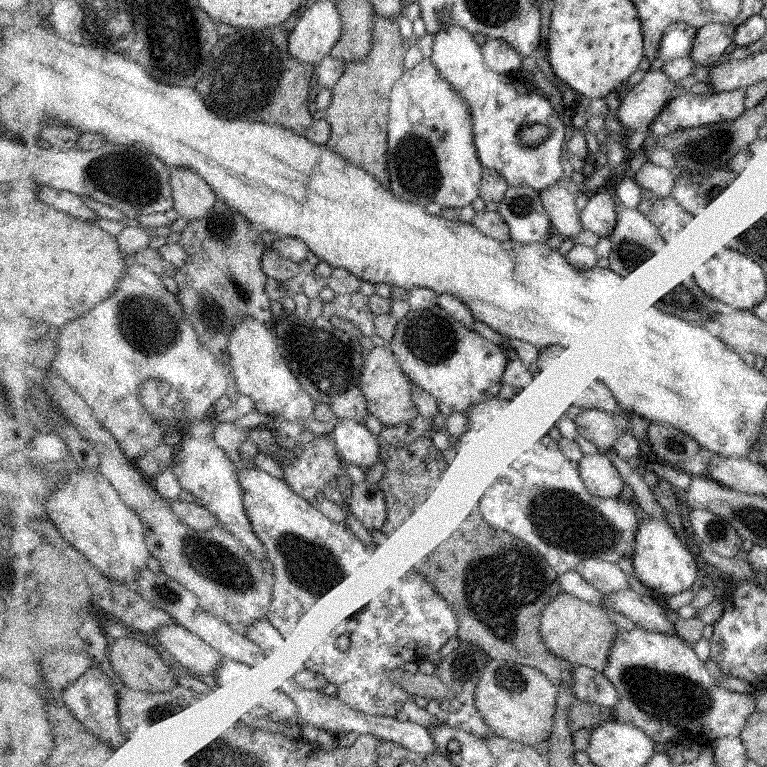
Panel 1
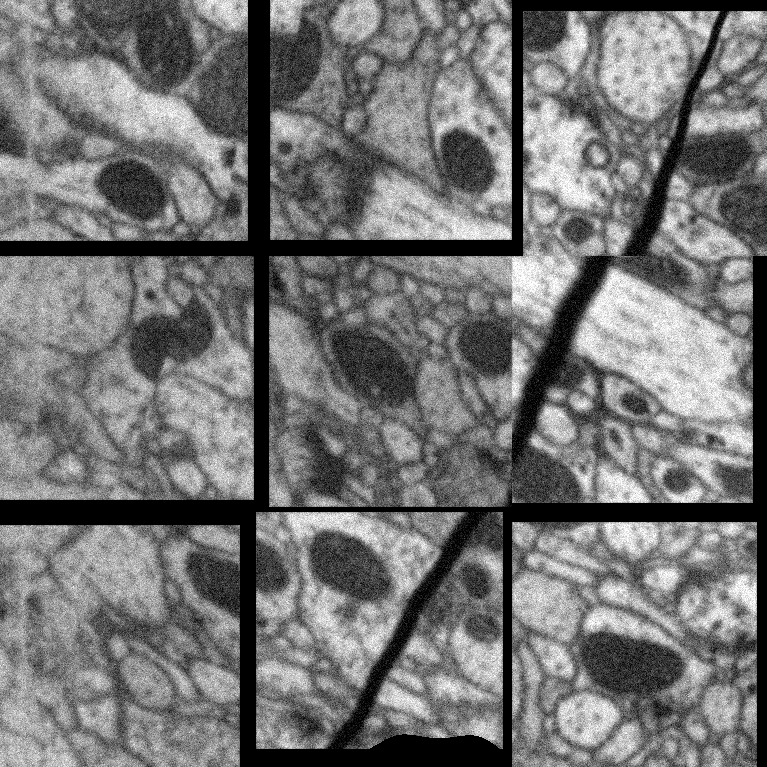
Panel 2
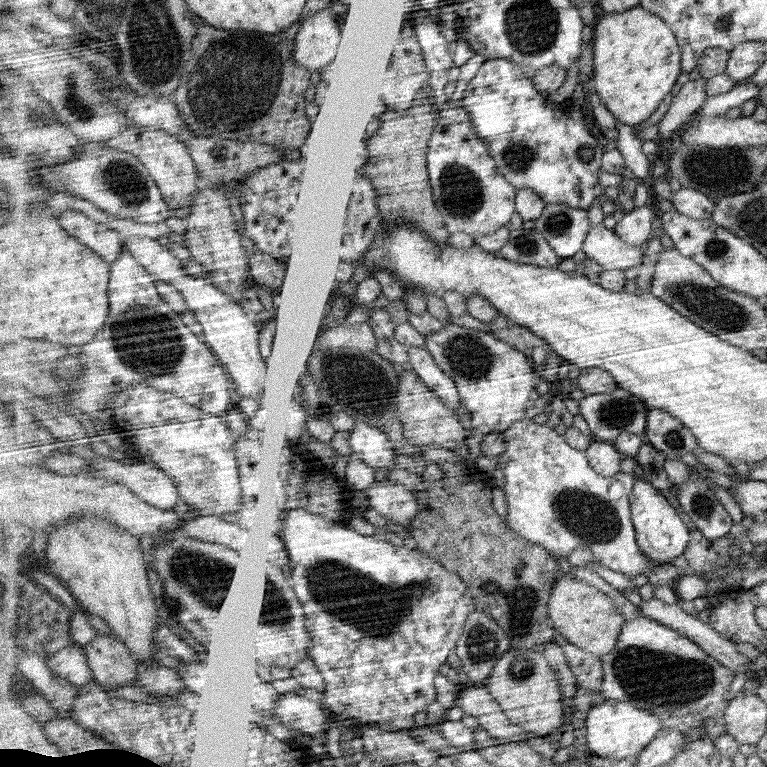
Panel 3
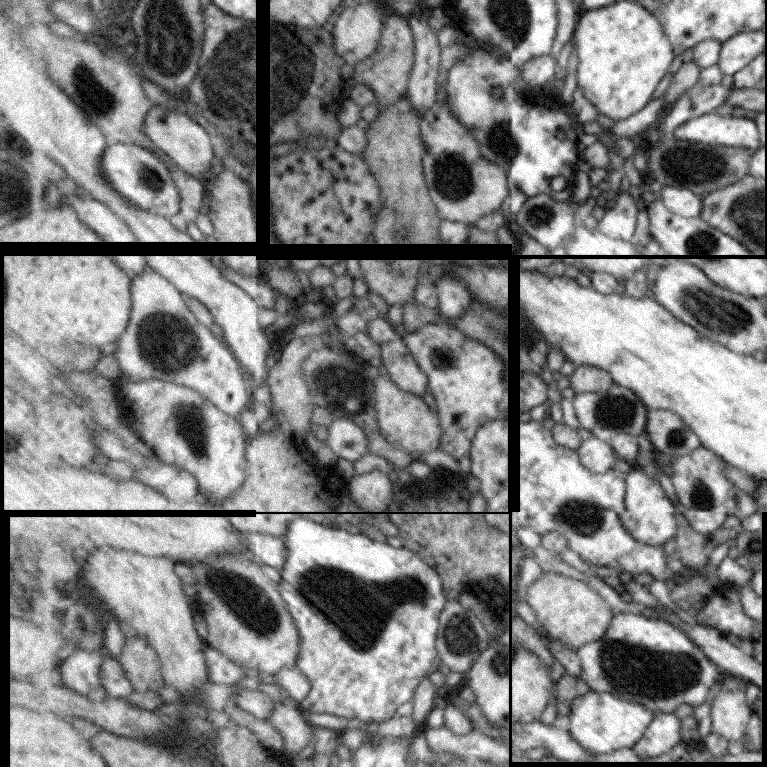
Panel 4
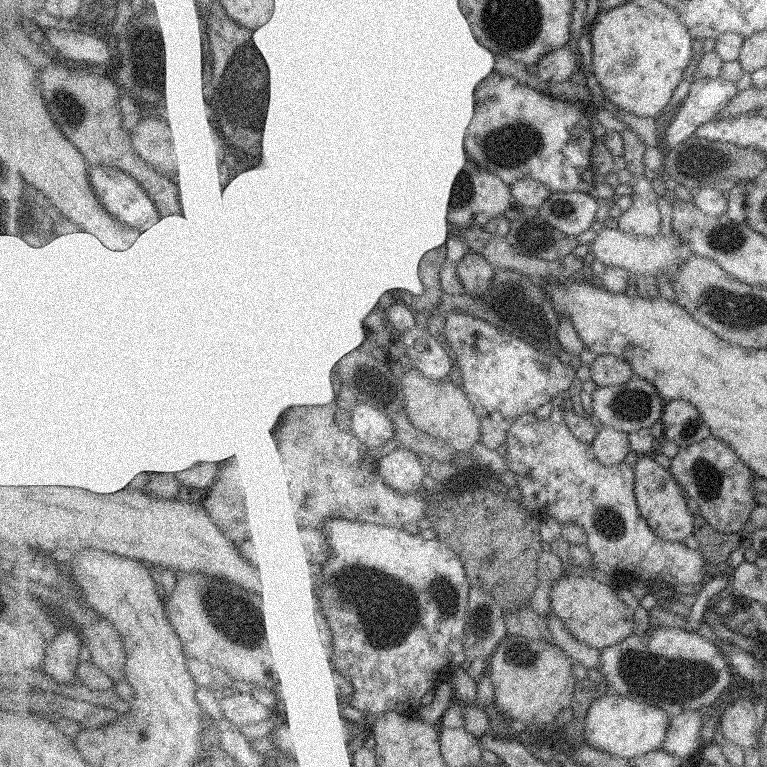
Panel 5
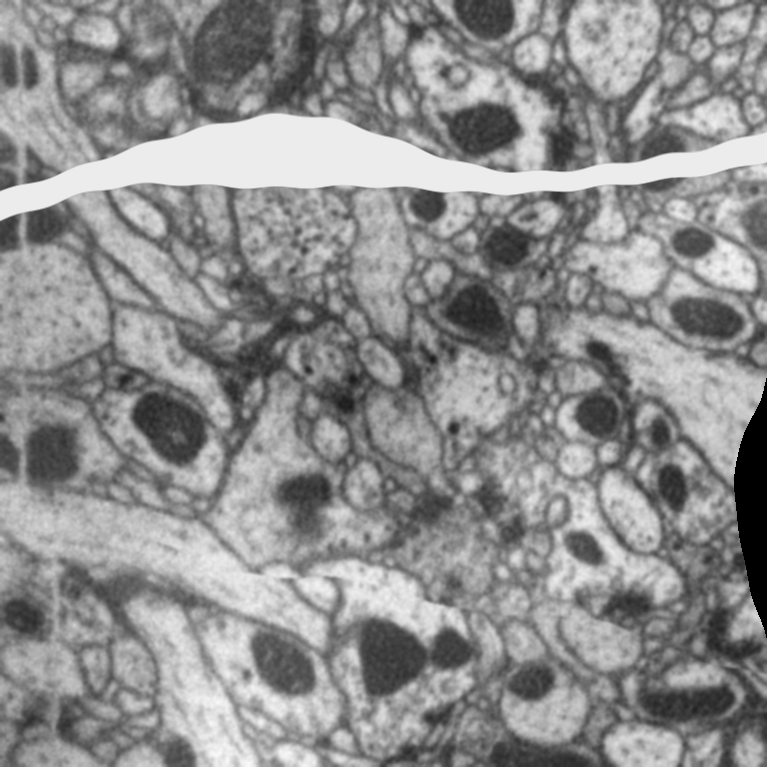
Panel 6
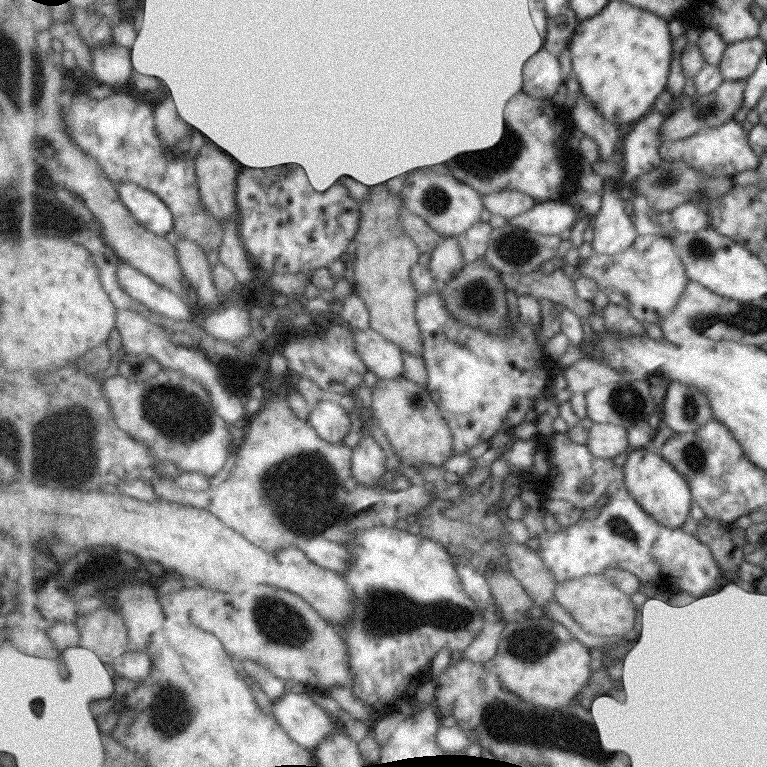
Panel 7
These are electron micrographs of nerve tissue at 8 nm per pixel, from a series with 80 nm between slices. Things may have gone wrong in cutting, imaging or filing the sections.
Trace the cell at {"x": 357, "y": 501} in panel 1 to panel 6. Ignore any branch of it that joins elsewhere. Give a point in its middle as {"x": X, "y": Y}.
{"x": 365, "y": 485}

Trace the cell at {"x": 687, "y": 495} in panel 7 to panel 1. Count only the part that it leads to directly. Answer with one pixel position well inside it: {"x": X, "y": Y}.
{"x": 665, "y": 565}

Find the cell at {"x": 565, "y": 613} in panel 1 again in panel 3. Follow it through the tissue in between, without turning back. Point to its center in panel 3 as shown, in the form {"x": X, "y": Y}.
{"x": 587, "y": 617}

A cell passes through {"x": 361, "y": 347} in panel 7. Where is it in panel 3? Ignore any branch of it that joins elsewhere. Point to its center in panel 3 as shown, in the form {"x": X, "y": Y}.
{"x": 421, "y": 360}

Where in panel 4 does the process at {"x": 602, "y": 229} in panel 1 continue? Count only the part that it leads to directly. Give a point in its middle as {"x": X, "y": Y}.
{"x": 619, "y": 222}

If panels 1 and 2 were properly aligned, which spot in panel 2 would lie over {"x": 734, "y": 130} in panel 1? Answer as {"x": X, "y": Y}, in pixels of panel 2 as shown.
{"x": 754, "y": 140}

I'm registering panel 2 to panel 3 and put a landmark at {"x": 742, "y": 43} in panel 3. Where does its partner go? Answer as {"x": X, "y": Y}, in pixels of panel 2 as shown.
{"x": 737, "y": 33}

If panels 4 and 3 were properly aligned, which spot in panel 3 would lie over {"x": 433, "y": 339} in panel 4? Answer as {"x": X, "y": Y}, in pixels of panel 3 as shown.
{"x": 459, "y": 340}

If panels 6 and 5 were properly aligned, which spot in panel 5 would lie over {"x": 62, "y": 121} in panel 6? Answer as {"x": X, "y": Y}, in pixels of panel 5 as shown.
{"x": 54, "y": 140}

